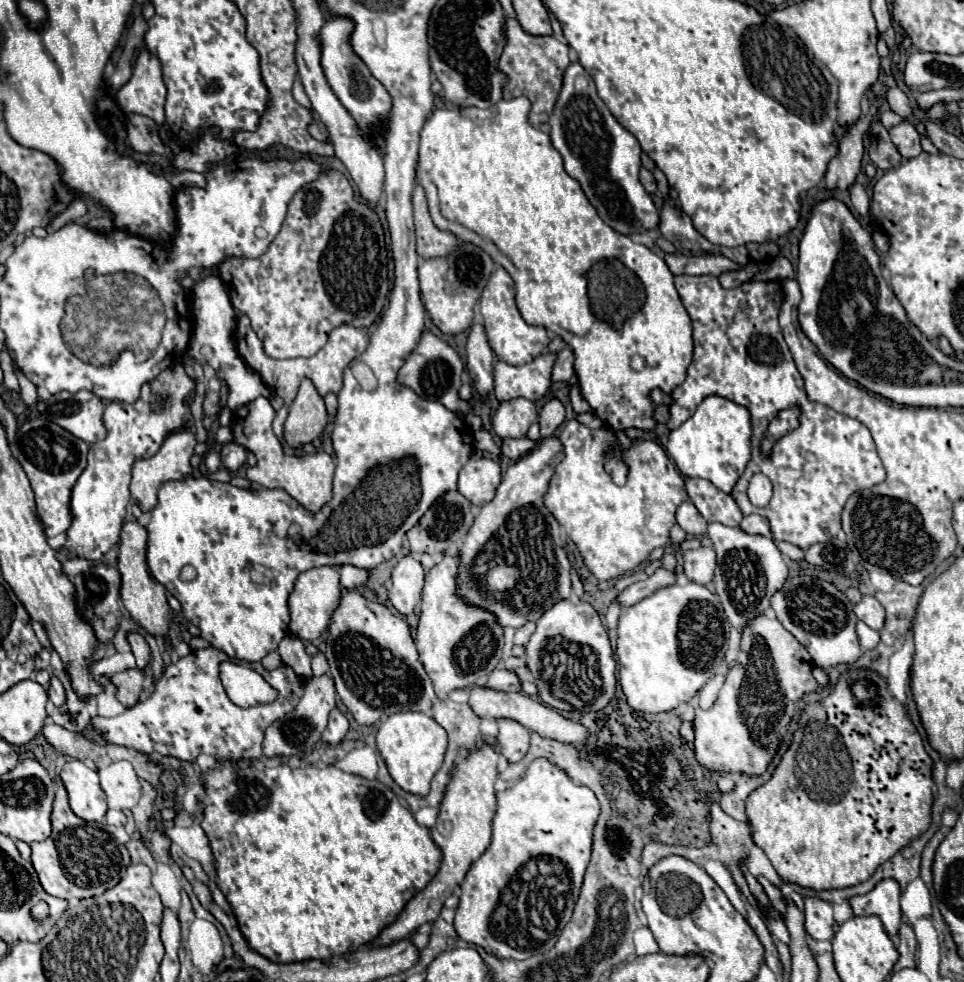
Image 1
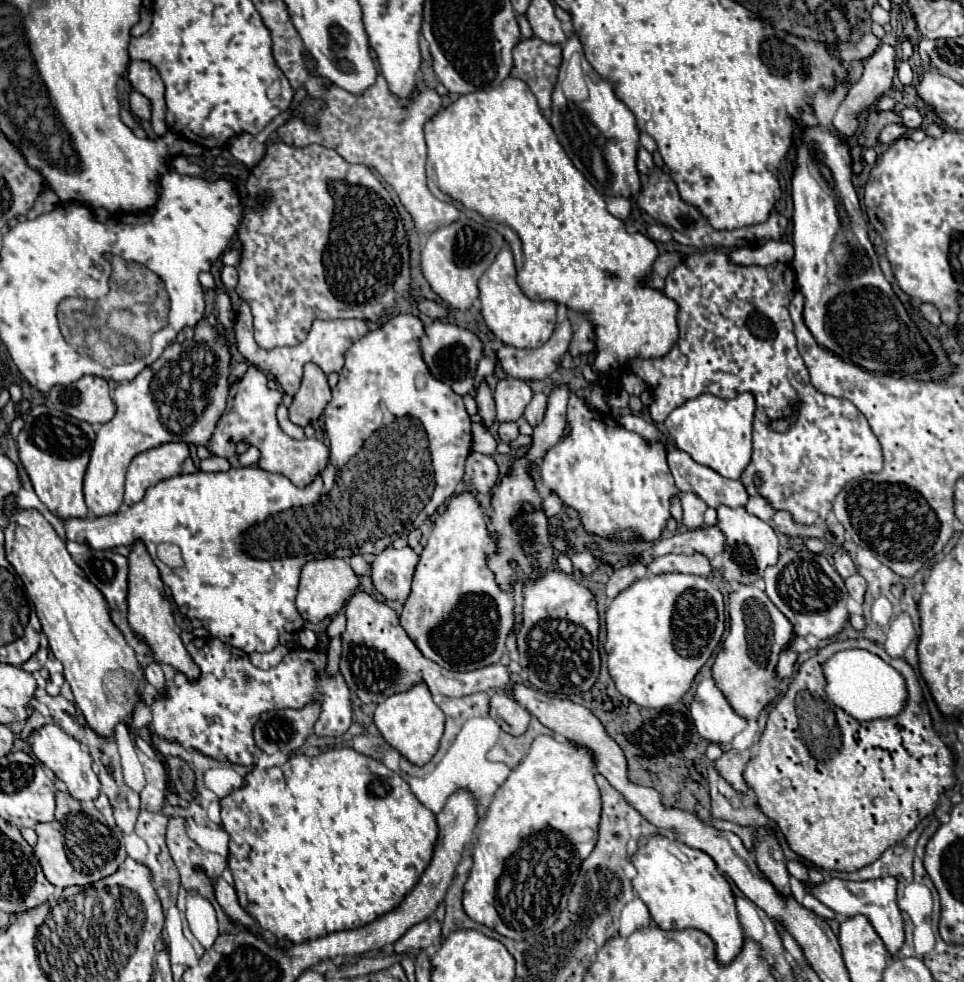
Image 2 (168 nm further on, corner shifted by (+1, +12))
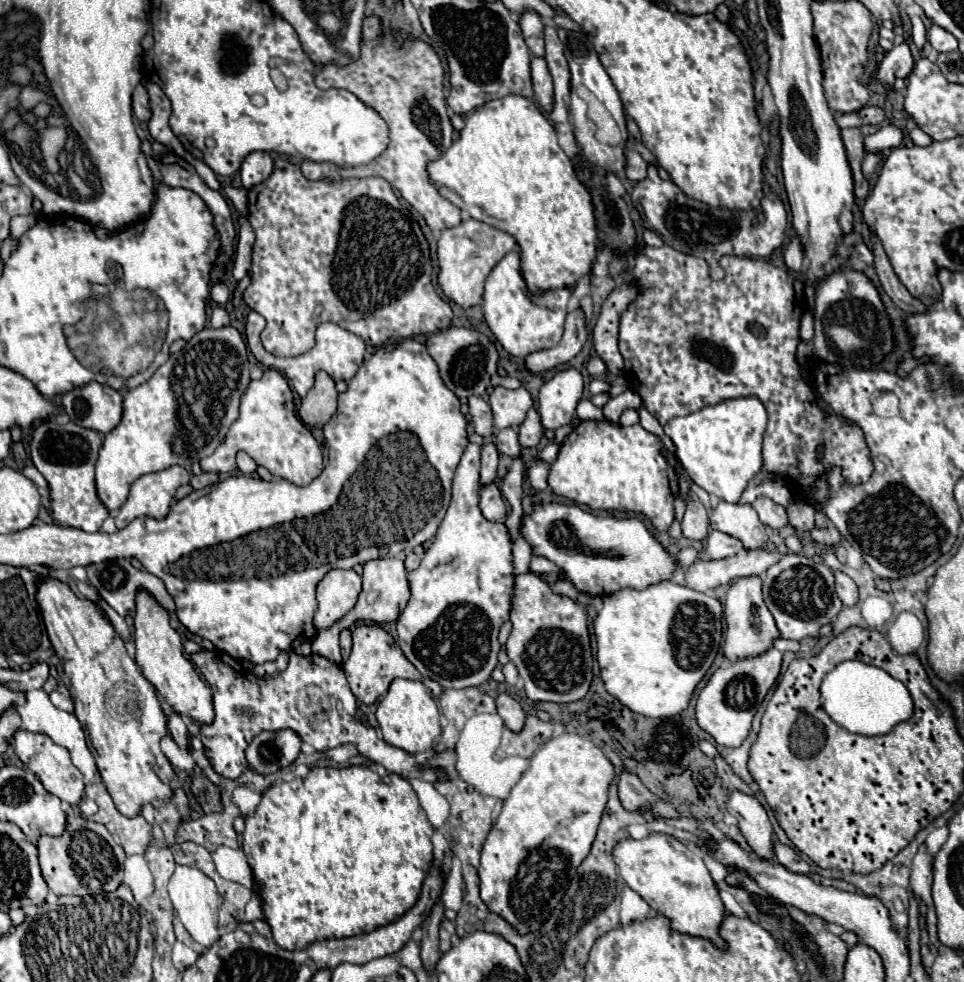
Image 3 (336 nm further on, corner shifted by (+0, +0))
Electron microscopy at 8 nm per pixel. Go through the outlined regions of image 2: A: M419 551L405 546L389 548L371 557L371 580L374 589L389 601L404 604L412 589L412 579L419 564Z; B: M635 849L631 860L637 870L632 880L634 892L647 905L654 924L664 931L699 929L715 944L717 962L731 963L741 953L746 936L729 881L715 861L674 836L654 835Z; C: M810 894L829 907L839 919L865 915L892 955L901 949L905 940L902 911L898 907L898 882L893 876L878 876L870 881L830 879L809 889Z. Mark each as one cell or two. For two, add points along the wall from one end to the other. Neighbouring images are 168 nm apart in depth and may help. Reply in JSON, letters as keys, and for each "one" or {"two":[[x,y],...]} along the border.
{"A":"one","B":"one","C":"one"}

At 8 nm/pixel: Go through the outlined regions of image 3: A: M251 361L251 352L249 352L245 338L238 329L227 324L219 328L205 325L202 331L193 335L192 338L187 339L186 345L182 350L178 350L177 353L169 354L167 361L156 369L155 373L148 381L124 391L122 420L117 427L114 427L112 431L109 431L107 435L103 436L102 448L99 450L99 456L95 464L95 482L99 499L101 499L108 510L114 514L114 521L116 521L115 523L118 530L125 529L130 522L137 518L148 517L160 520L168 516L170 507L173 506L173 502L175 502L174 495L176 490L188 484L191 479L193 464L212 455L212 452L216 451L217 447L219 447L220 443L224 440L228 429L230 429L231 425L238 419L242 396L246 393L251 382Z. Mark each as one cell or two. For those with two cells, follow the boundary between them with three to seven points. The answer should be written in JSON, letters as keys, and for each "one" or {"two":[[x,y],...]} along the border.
{"A":{"two":[[191,471],[174,464],[163,470],[143,474],[130,486],[125,500],[113,513]]}}

